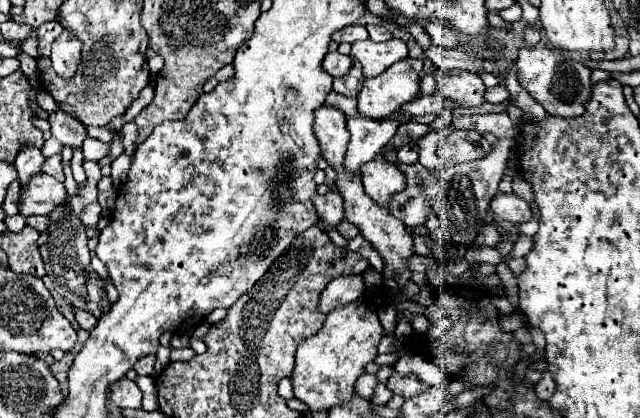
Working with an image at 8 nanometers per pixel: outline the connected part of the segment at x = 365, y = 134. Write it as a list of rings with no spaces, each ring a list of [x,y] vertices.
[[[399,112],[393,118],[387,120],[369,120],[369,118],[351,118],[347,116],[347,130],[351,134],[349,146],[347,146],[347,156],[345,156],[345,166],[359,174],[359,168],[373,160],[379,150],[387,146],[387,142],[395,136],[395,130],[399,124],[413,120],[413,114]]]

